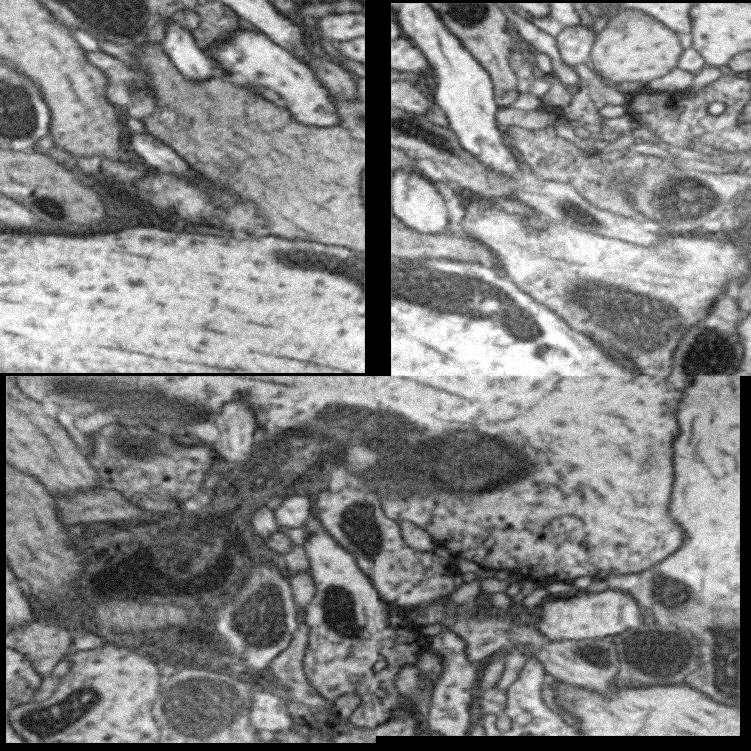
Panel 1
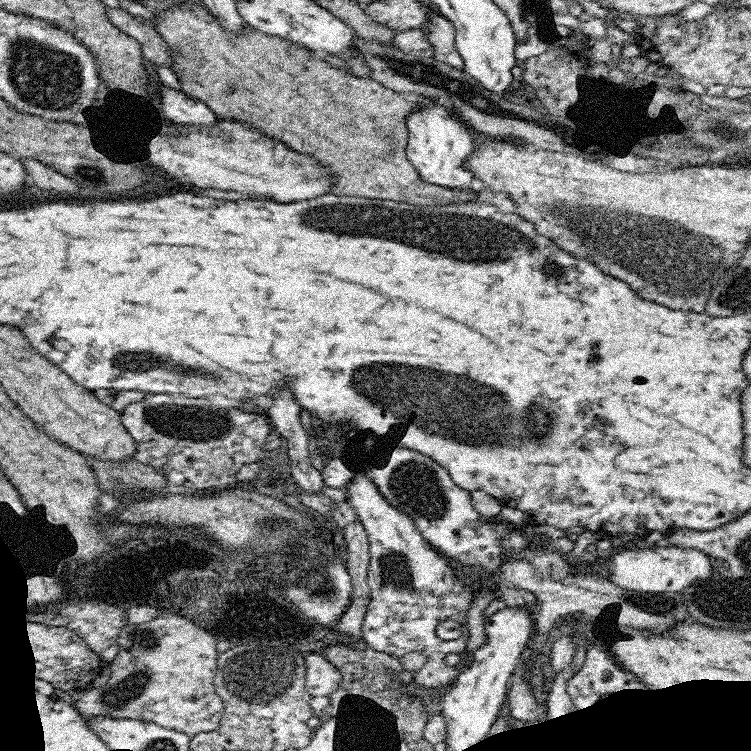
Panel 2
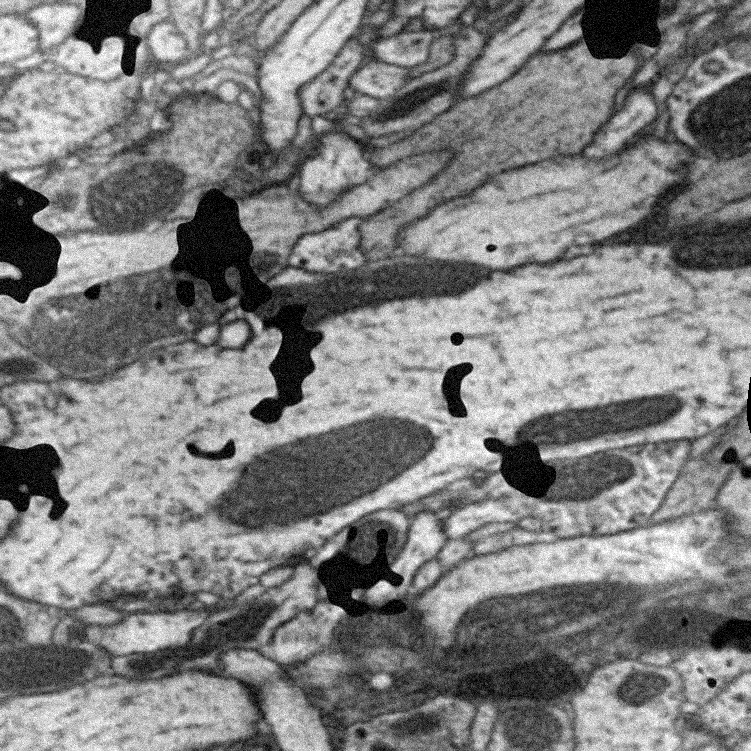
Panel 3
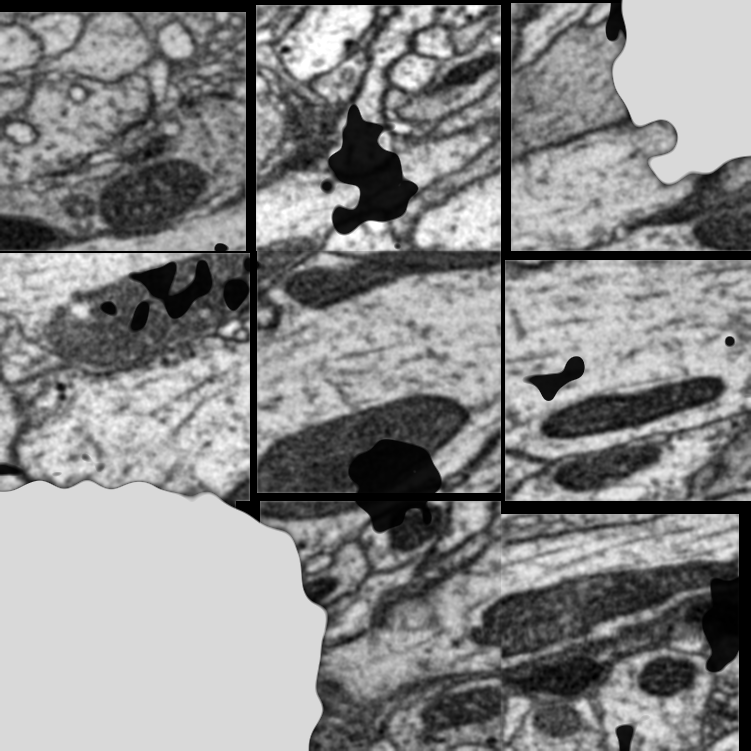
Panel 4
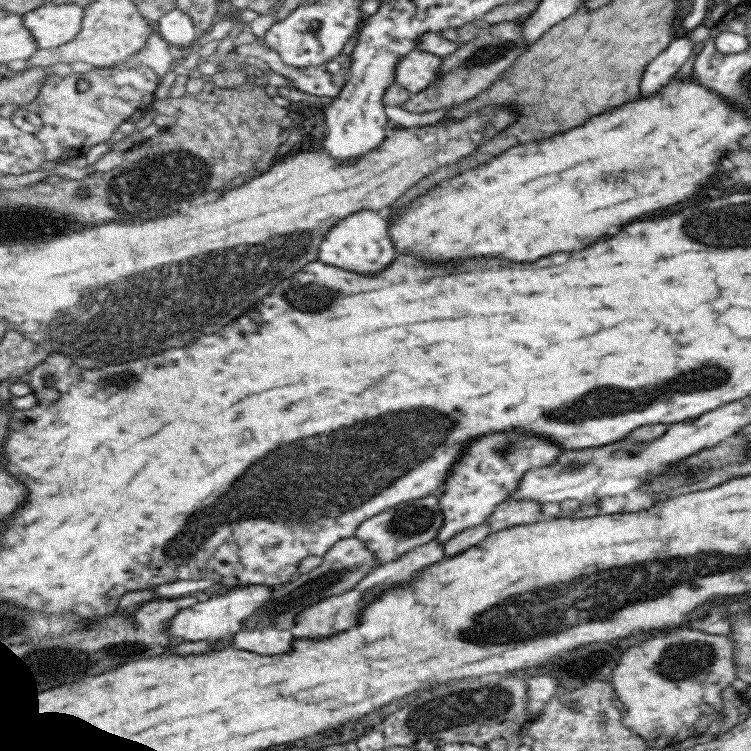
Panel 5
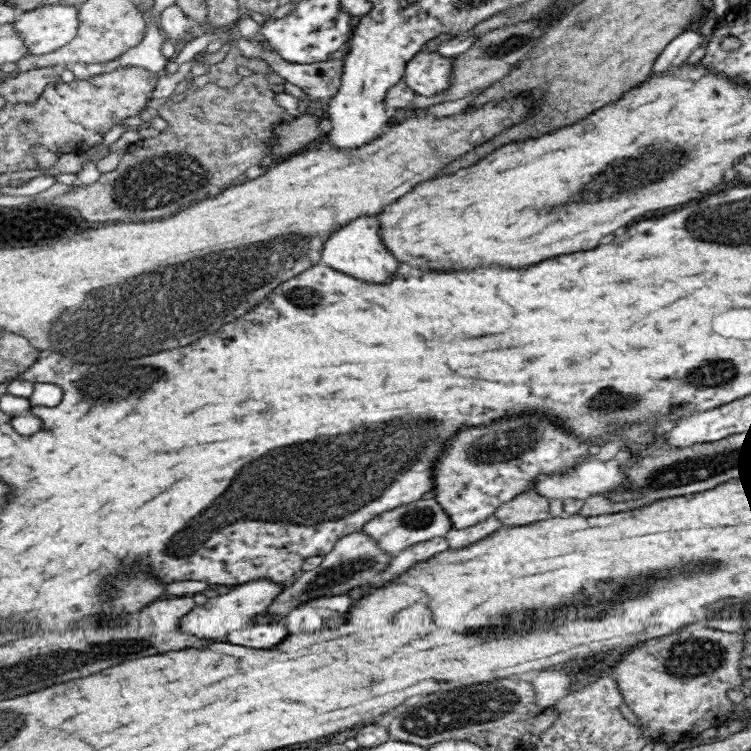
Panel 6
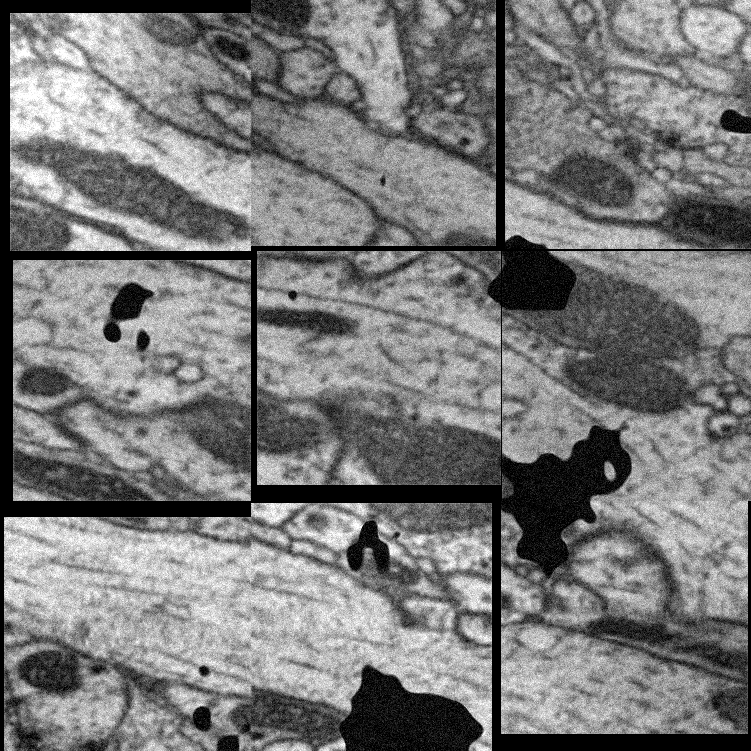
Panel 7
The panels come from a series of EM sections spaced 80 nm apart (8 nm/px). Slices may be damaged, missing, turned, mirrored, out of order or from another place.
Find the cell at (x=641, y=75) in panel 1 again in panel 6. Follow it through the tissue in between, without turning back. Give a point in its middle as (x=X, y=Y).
(x=111, y=24)

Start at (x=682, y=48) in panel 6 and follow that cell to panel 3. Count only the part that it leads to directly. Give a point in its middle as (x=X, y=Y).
(x=639, y=108)

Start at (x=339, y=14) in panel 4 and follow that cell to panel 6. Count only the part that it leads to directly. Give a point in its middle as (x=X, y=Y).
(x=318, y=27)

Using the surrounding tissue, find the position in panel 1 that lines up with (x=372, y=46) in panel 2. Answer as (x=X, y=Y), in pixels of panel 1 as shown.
(x=328, y=88)

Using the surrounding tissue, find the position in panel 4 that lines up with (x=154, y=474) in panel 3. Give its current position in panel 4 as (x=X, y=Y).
(x=181, y=468)

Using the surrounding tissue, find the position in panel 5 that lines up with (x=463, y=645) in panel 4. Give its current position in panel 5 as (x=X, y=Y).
(x=454, y=646)

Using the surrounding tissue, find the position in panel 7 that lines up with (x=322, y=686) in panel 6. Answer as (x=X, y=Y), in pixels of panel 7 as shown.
(x=419, y=688)

